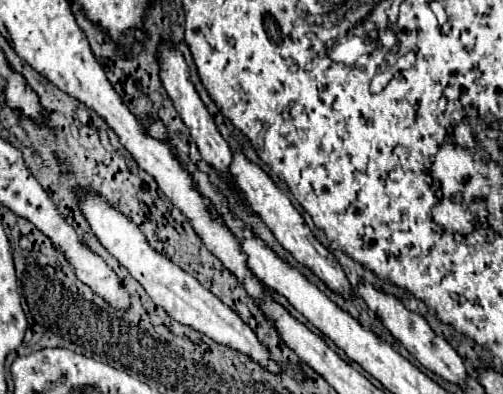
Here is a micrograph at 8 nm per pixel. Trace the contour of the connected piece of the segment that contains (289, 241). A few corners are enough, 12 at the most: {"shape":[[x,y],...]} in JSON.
{"shape":[[241,150],[229,174],[297,262],[347,298],[335,256],[287,194]]}

